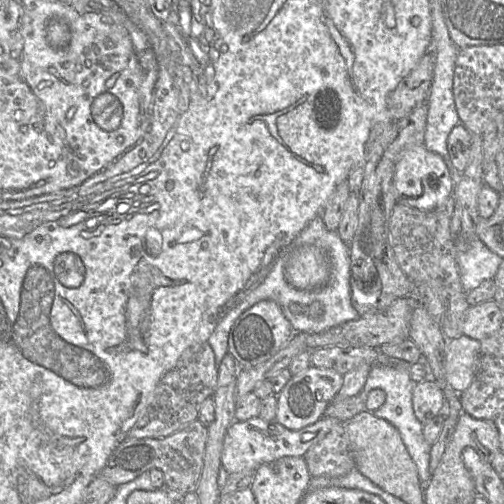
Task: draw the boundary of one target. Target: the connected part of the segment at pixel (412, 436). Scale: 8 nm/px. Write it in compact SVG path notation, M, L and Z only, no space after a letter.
M397 362L395 364L376 364L372 366L360 394L362 394L362 398L365 399L368 393L373 389L381 389L385 392L386 400L384 404L372 413L374 416L388 421L399 431L402 441L417 467L421 487L424 491L426 484L431 479L431 473L429 471L431 445L425 441L423 425L417 420L413 411L412 392L415 383L410 378L409 365L411 364Z

